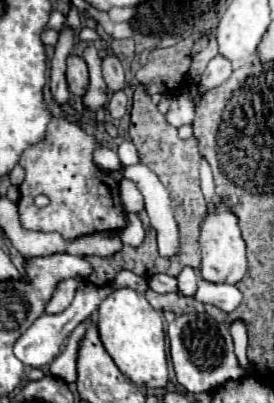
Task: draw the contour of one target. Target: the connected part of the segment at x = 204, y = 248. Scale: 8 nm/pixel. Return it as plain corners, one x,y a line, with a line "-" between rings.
218,198
216,210
204,216
198,242
200,242
200,254
202,254
200,272
204,280
226,282
226,284
236,284
242,280
242,276
246,274
246,244
240,234
238,216
230,210
224,198

